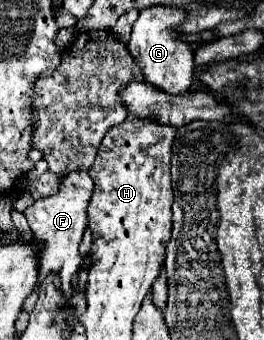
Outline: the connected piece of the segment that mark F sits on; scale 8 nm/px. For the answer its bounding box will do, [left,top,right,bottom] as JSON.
[25,170,93,298]

